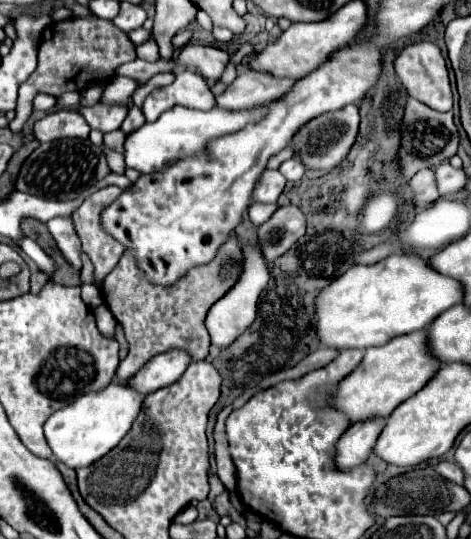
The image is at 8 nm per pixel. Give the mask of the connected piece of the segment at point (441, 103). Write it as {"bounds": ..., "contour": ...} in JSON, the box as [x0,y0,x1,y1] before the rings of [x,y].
{"bounds":[395,42,453,112],"contour":[[[417,42],[413,46],[407,46],[399,54],[395,70],[397,70],[397,76],[401,78],[405,90],[409,92],[409,96],[413,96],[415,100],[421,100],[423,104],[427,104],[433,110],[439,110],[439,112],[451,110],[453,94],[451,94],[451,86],[449,86],[447,64],[445,64],[445,58],[441,56],[441,50],[433,42]]]}

